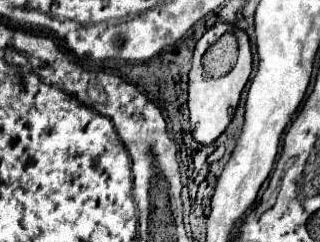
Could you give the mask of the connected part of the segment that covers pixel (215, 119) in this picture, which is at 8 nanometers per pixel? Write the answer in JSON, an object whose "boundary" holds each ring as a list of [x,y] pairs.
{"boundary":[[[215,26],[213,28],[217,38],[221,38],[225,32],[233,30],[233,36],[237,38],[237,44],[239,44],[239,58],[237,58],[237,64],[235,68],[227,74],[227,76],[221,76],[221,78],[209,78],[205,80],[205,84],[191,84],[191,74],[189,74],[189,98],[187,98],[187,106],[189,106],[189,116],[191,116],[191,134],[193,138],[201,144],[201,146],[209,146],[213,144],[221,134],[223,130],[229,126],[231,118],[233,118],[233,112],[239,104],[239,98],[241,98],[241,92],[249,80],[249,74],[251,74],[251,46],[249,46],[249,38],[243,30],[237,30],[237,28],[229,28],[229,26]]]}

